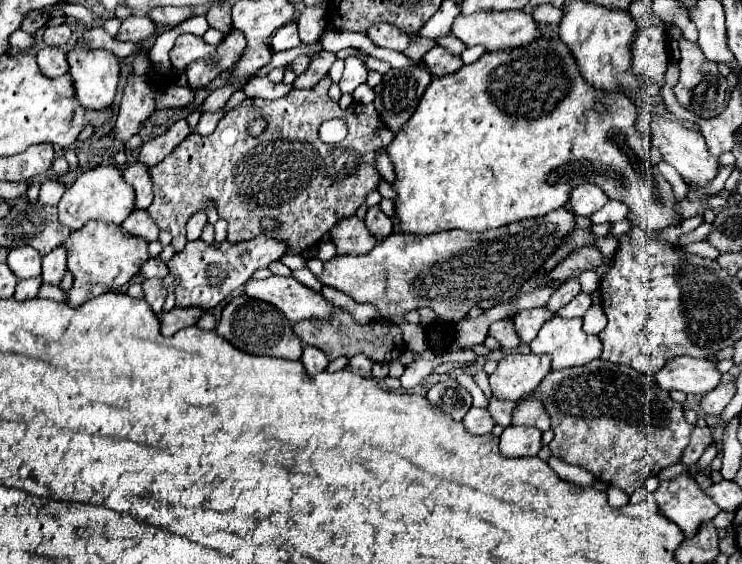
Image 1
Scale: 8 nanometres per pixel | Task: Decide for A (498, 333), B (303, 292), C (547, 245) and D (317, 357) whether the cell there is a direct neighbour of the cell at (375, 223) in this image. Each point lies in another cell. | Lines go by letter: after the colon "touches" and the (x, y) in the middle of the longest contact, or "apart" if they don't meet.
A: apart
B: apart
C: touches (386, 237)
D: apart

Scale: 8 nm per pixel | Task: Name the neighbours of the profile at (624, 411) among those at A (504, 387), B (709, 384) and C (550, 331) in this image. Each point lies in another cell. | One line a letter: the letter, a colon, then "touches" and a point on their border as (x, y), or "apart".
A: touches (540, 381)
B: touches (658, 385)
C: touches (575, 365)

